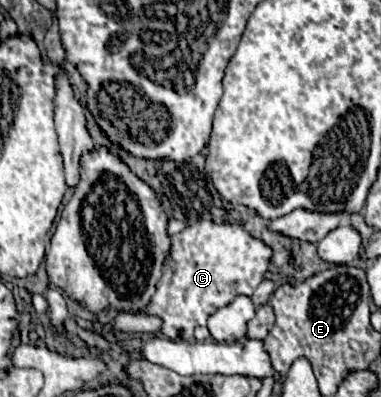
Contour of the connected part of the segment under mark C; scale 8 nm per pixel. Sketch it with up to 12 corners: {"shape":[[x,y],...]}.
{"shape":[[198,221],[146,309],[194,327],[264,279],[272,249],[240,223]]}

